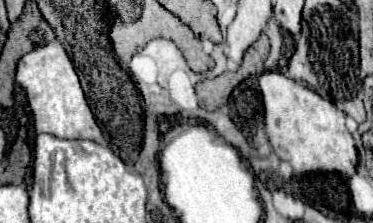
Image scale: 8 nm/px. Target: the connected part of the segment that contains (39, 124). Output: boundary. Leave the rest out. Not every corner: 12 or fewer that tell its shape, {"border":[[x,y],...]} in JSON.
{"border":[[58,40],[24,54],[36,134],[106,144]]}

